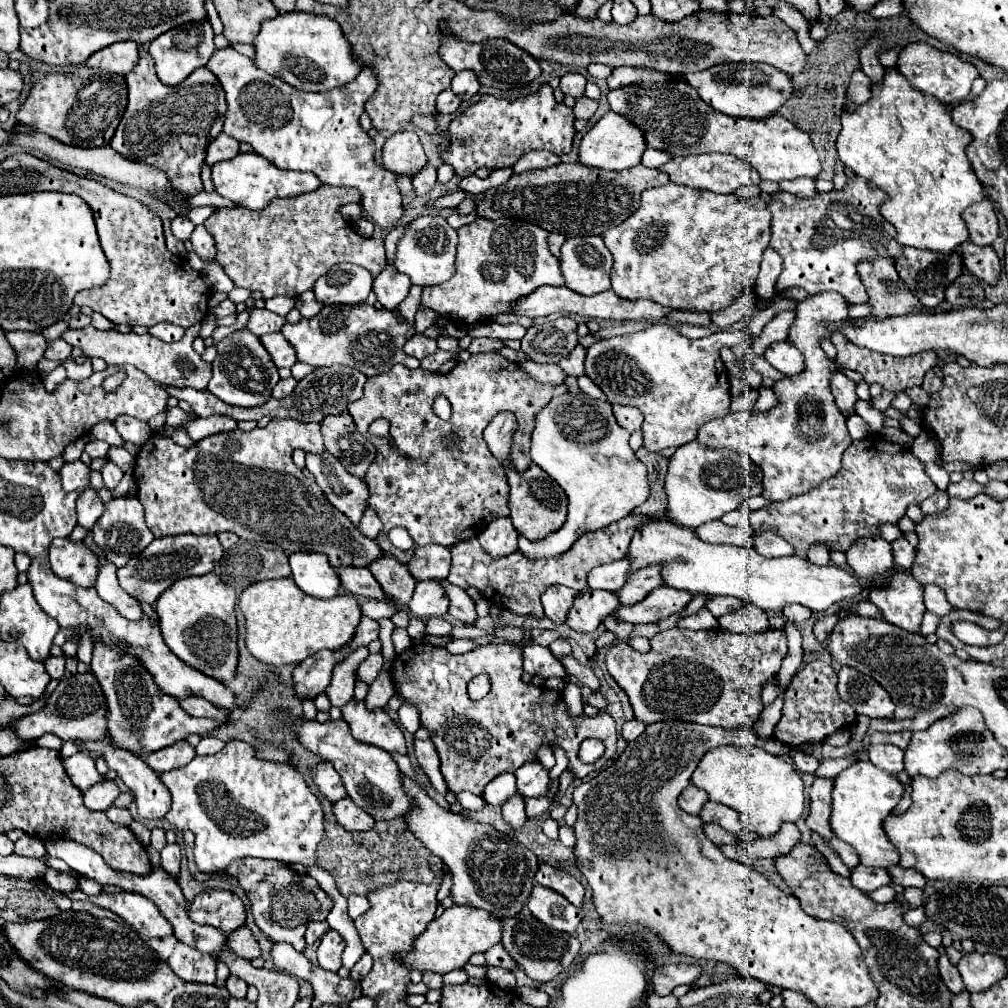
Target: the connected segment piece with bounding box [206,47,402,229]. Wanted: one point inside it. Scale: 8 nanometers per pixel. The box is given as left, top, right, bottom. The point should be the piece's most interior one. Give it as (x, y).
(318, 132)

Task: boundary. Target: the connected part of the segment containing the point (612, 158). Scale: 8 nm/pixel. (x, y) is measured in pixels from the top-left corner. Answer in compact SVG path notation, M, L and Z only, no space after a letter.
M614 111L606 113L580 141L578 147L578 163L586 167L596 167L596 169L612 169L612 171L622 171L630 169L640 163L640 157L644 153L644 137L636 127L628 123L622 115L616 115Z

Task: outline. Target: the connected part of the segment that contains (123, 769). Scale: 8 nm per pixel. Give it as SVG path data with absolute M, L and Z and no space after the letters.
M86 741L84 743L84 749L88 753L96 753L96 755L104 755L106 763L110 769L114 769L120 779L130 787L130 791L134 793L134 801L138 805L138 813L140 817L144 819L164 819L164 815L170 811L170 805L172 805L172 797L170 797L170 791L166 789L166 785L160 781L160 777L142 761L142 759L136 759L136 755L128 753L128 751L120 751L118 747L112 747L108 741Z

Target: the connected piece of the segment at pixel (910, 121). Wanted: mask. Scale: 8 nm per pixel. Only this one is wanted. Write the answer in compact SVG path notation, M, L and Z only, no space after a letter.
M888 69L884 81L872 85L872 99L868 103L856 107L852 115L842 115L842 131L836 141L840 161L888 195L880 205L880 215L894 225L896 241L904 247L928 249L942 255L952 255L958 245L968 241L962 211L984 199L984 189L964 155L966 145L968 131L960 131L952 123L946 105L932 99L932 95L916 91L896 69Z

